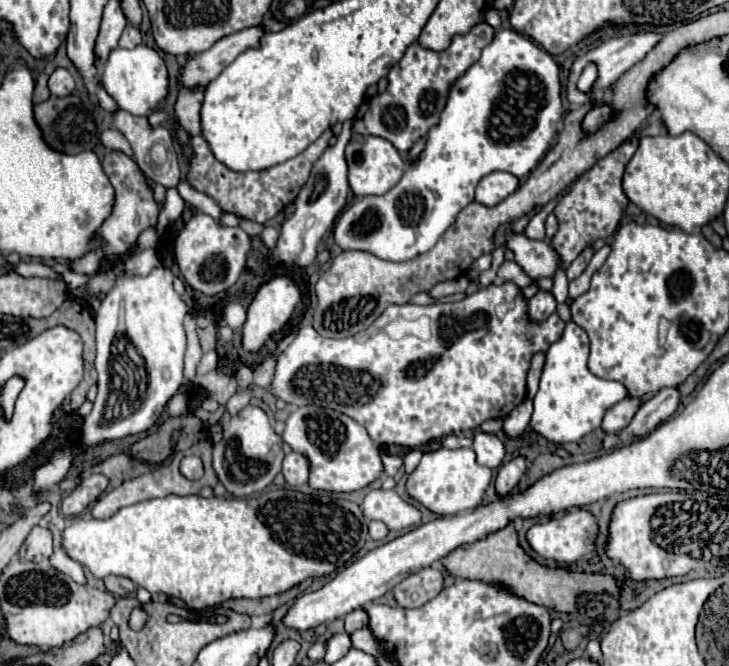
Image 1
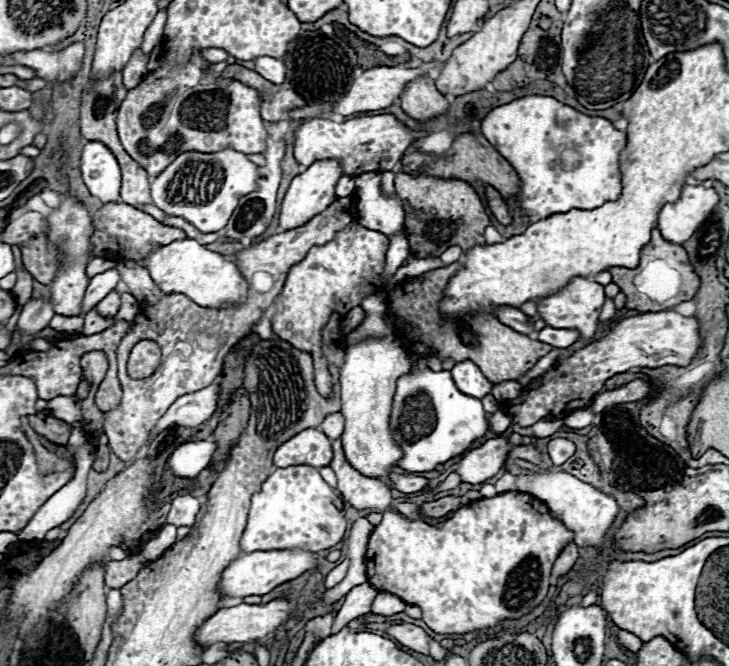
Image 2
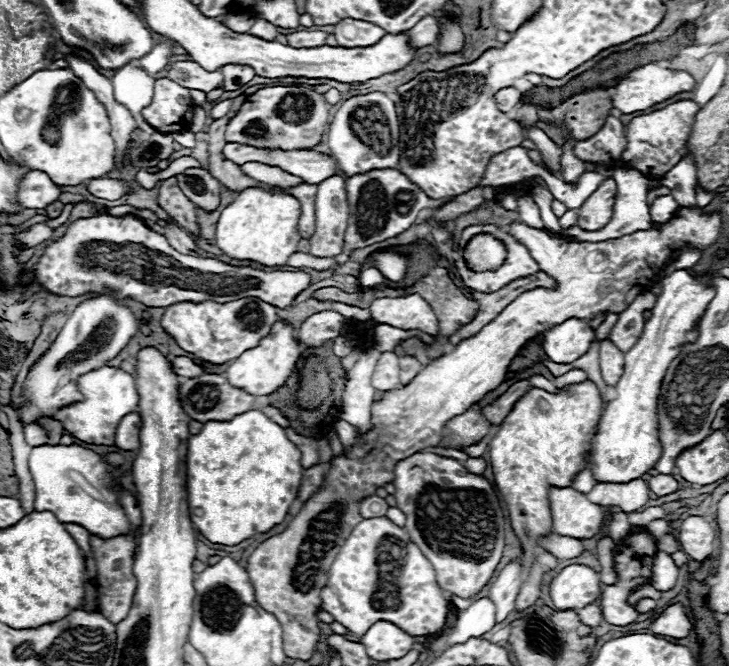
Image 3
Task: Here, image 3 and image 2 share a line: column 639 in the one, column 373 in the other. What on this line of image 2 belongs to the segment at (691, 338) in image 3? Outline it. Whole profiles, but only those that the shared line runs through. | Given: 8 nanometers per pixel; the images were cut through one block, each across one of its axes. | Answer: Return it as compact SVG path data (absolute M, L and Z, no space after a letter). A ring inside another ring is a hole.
M394 334L380 340L362 340L346 348L344 366L340 370L342 414L346 418L342 444L348 462L364 476L390 478L392 468L398 466L400 458L404 456L402 448L392 438L390 410L396 392L396 382L400 376L410 372L410 368L412 364L404 342Z

